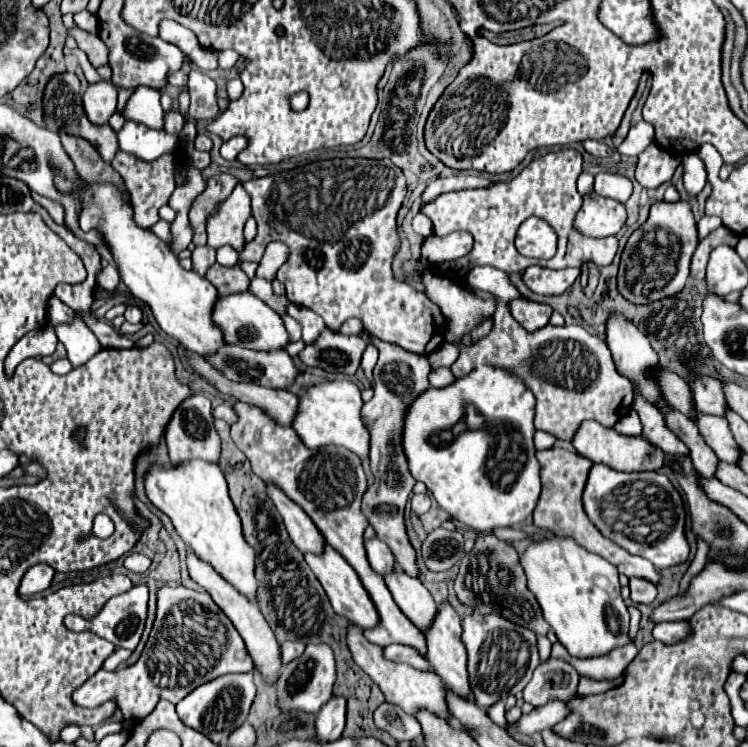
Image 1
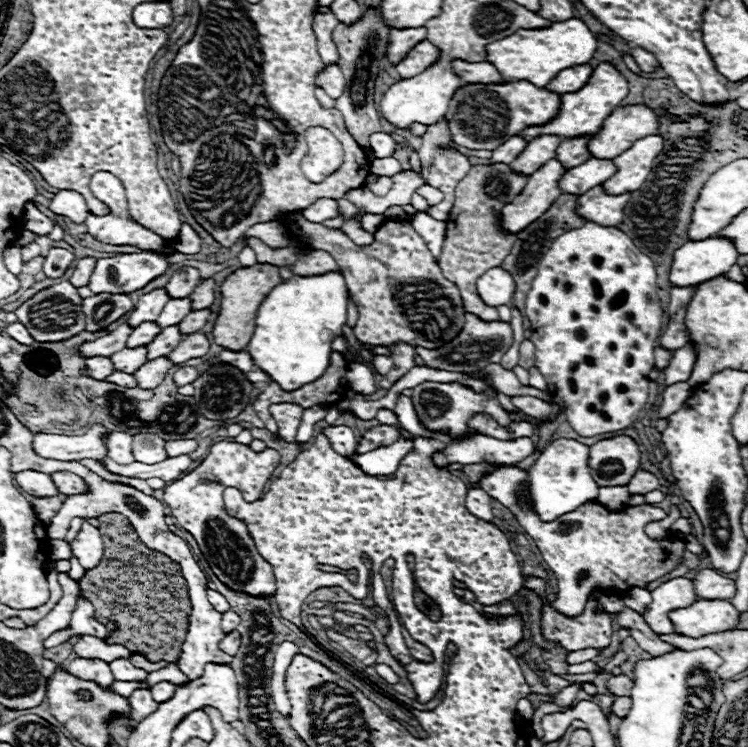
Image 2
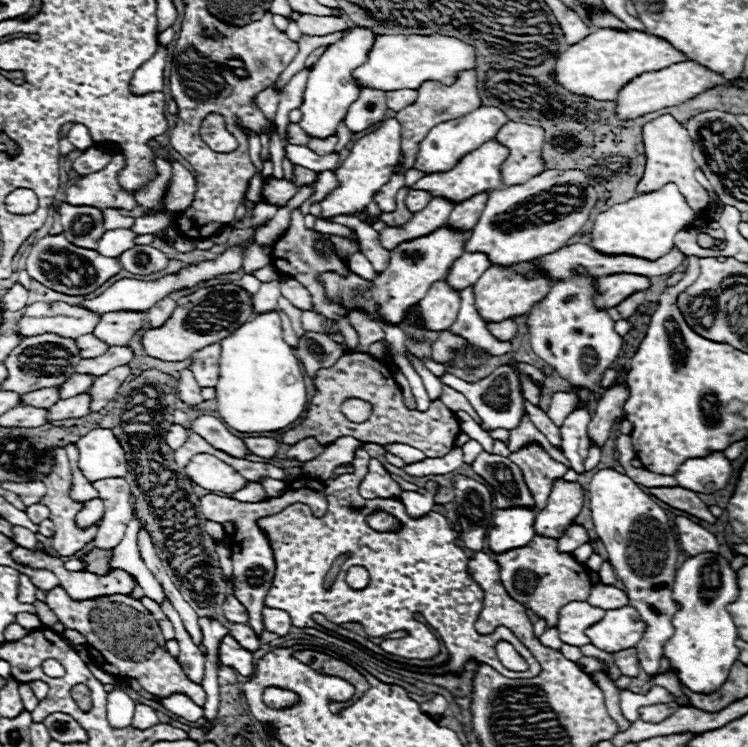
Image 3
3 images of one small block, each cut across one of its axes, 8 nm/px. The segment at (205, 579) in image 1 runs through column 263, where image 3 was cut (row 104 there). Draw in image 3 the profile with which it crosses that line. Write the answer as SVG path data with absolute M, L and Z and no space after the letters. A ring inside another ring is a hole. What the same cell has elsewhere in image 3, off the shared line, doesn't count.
M678 62L666 70L658 70L658 72L650 72L650 74L642 74L634 80L630 80L630 84L626 84L622 88L622 92L618 92L616 102L616 114L618 118L626 118L626 120L634 120L638 116L644 116L648 112L656 112L668 106L676 106L682 104L690 98L694 98L696 94L704 92L706 88L714 88L714 86L730 86L730 80L724 80L720 74L710 72L708 68L696 64L696 62Z

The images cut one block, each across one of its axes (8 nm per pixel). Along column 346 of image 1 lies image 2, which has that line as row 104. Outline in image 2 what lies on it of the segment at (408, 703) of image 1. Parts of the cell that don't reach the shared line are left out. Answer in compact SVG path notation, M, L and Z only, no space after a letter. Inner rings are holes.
M622 106L614 116L606 118L602 130L594 134L590 152L596 158L616 158L626 152L638 138L656 134L660 126L658 114L648 106Z

